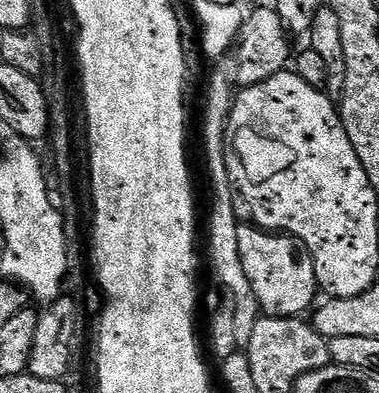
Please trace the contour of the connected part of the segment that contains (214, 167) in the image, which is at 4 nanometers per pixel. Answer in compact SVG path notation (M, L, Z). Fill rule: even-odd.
M219 71L211 79L211 88L207 91L207 116L203 119L203 143L207 146L207 171L211 174L211 183L215 186L215 200L211 203L211 216L207 219L207 255L211 258L211 267L224 287L226 294L233 301L237 317L233 320L233 329L237 333L239 347L246 349L249 337L253 337L253 325L261 317L261 308L253 289L249 285L249 277L245 277L245 265L241 265L241 249L237 245L237 233L241 220L235 216L236 196L233 194L231 178L227 175L225 161L225 140L227 138L227 118L231 116L233 102L232 80L223 71Z

